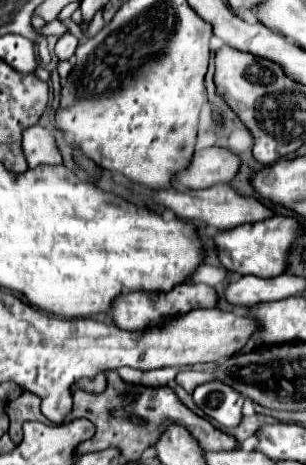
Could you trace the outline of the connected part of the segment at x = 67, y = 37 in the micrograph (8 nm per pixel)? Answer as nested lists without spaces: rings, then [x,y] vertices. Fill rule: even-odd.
[[[66,32],[66,34],[62,34],[62,36],[58,38],[58,42],[56,42],[56,56],[58,56],[60,60],[70,60],[72,54],[74,54],[74,50],[76,50],[76,46],[78,46],[76,36],[72,36],[70,32]]]

